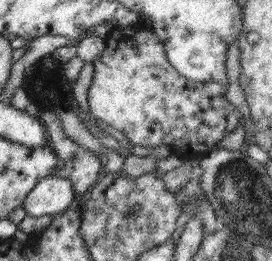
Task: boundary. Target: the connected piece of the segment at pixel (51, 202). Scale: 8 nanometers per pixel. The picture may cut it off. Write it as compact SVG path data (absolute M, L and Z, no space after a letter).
M49 175L42 178L31 189L23 203L24 215L57 216L69 209L73 202L74 188L72 182L65 177Z

